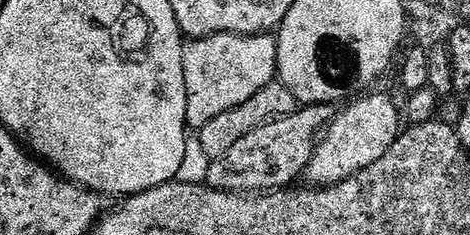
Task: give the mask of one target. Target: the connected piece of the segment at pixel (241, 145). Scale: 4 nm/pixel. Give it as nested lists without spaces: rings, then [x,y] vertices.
[[[306,105],[299,107],[291,115],[279,117],[276,121],[268,121],[260,125],[255,131],[243,135],[227,155],[209,162],[209,180],[207,184],[212,189],[228,189],[231,193],[263,193],[274,189],[288,189],[294,184],[298,176],[304,174],[311,163],[313,151],[317,147],[319,138],[324,134],[327,126],[335,116],[333,105]]]

